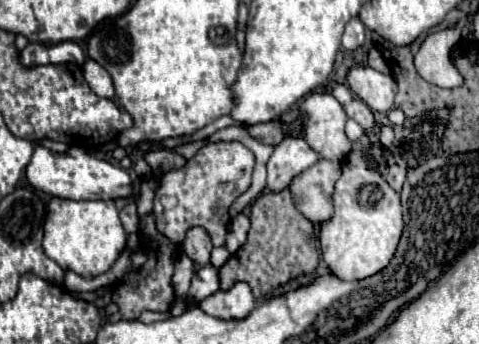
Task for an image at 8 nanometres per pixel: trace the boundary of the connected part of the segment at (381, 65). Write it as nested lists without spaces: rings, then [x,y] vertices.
[[[371,47],[371,49],[369,49],[369,59],[367,59],[367,63],[369,63],[373,69],[381,71],[381,73],[389,73],[389,67],[387,67],[387,63],[383,61],[381,53],[379,53],[375,47]]]

